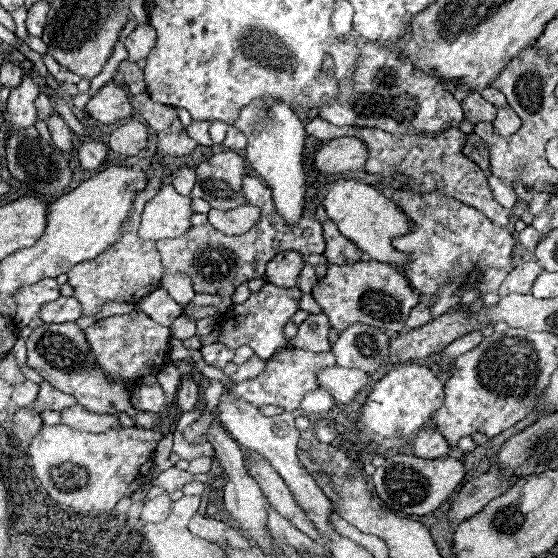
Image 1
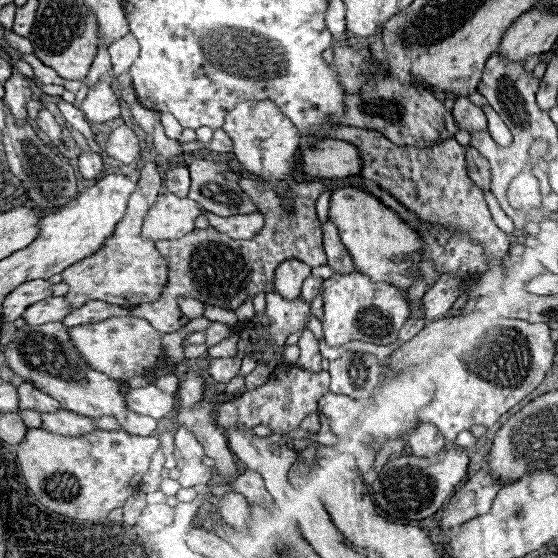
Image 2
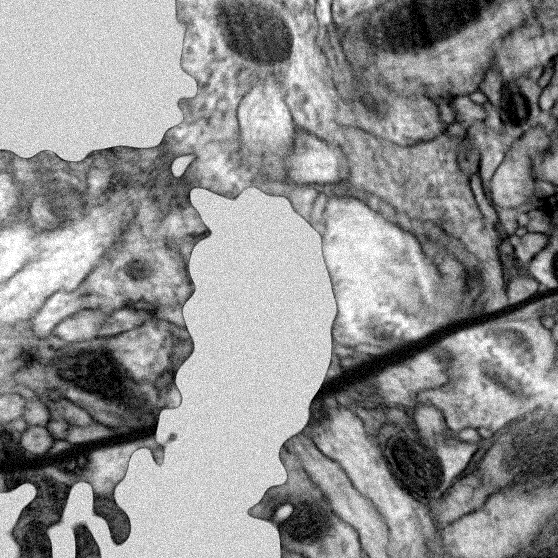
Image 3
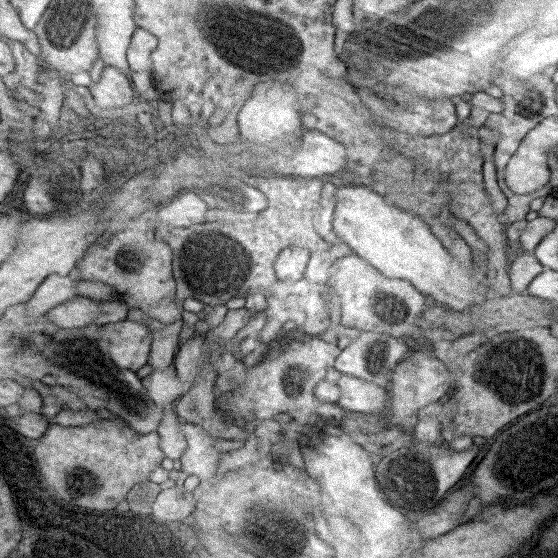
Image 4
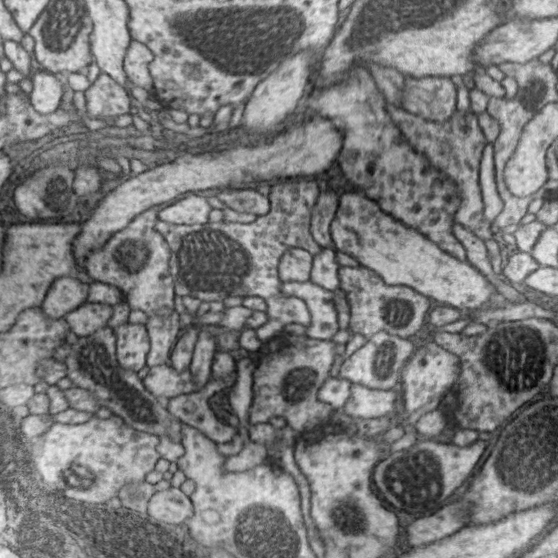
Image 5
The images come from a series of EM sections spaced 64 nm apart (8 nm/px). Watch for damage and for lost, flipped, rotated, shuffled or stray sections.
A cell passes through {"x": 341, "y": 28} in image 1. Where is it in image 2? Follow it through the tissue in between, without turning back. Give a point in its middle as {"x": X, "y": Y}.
{"x": 335, "y": 16}

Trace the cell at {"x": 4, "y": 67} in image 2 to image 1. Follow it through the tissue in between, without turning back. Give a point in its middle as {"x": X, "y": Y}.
{"x": 11, "y": 75}

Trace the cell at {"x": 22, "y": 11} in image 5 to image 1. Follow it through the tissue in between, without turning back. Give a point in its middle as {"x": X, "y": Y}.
{"x": 36, "y": 19}

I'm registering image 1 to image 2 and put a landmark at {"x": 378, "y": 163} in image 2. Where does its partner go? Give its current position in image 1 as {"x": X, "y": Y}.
{"x": 378, "y": 156}

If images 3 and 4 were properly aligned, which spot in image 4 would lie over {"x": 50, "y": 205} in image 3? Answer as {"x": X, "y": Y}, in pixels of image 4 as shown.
{"x": 45, "y": 188}

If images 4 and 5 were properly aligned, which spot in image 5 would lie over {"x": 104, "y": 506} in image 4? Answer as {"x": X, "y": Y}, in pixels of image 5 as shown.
{"x": 93, "y": 500}

